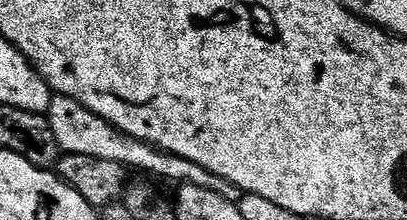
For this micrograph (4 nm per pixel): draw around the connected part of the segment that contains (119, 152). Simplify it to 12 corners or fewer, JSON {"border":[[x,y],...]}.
{"border":[[52,96],[45,116],[63,153],[109,159],[163,181],[208,184],[173,157]]}

